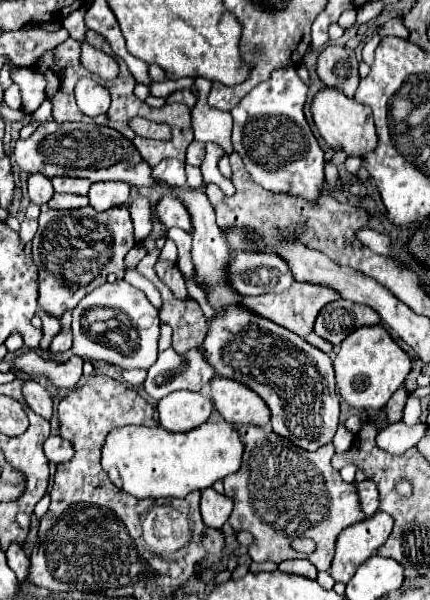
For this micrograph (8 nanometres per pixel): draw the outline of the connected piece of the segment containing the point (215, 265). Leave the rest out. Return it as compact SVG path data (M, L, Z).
M181 189L179 199L191 213L193 219L193 263L201 271L201 279L225 279L225 259L231 251L221 239L221 229L215 223L215 211L203 191Z

